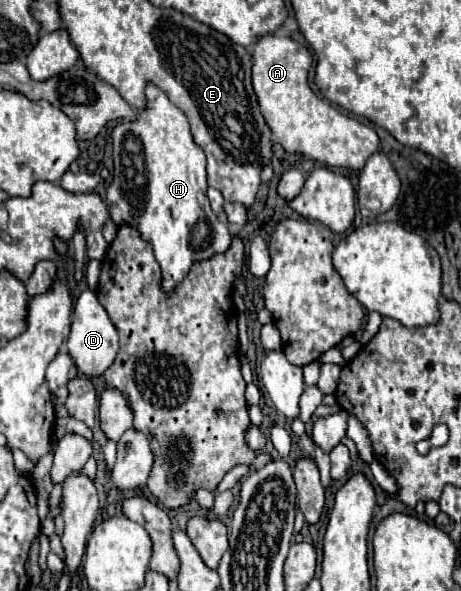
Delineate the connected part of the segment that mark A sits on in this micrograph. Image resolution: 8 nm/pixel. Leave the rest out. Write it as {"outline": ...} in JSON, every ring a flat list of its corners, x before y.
{"outline":[[280,35,258,37,252,45,252,87,264,121,288,153,300,153,328,167,362,169,364,161,378,151,380,139,376,131,314,95,308,85,312,57,304,45,300,49,298,45,294,39]]}

